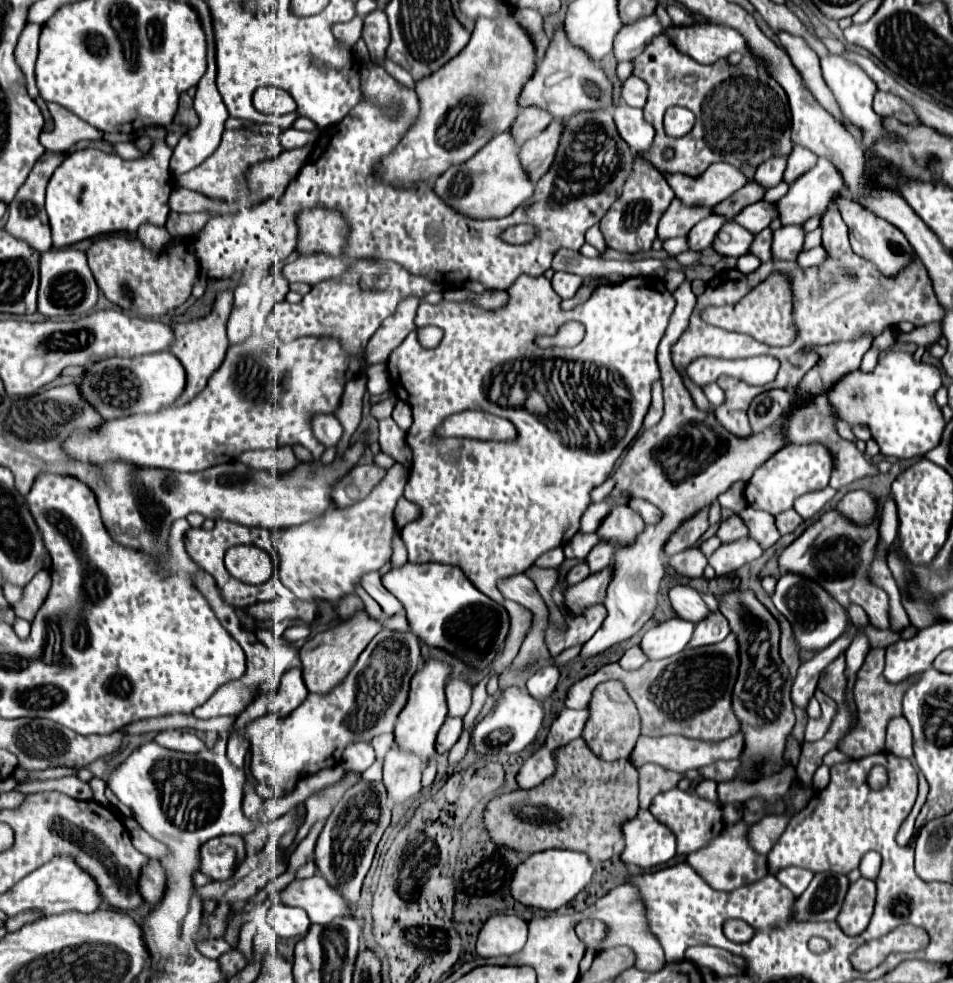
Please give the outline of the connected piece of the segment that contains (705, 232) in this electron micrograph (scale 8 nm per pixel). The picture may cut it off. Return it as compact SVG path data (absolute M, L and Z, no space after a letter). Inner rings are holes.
M710 214L708 218L700 220L690 232L688 232L688 244L690 244L690 250L694 252L700 252L704 248L708 248L718 232L718 228L722 228L726 220L722 220L722 216L716 216L716 214Z

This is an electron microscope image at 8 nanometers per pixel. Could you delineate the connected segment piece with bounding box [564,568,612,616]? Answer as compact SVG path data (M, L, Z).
M606 568L598 574L590 574L586 580L582 580L576 586L568 586L564 590L564 608L572 616L578 616L582 610L594 604L602 604L610 576L612 576L612 568Z

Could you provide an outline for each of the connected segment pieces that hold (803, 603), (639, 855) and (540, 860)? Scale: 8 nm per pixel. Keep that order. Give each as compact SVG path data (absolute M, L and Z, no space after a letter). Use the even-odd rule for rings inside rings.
M798 574L780 576L772 600L778 612L784 614L786 620L792 624L792 634L800 652L820 652L826 646L830 646L836 638L840 638L846 630L846 624L848 624L846 610L838 606L838 602L832 600L828 592L822 592L818 584L814 584L812 580L806 580L804 576L798 576Z
M640 810L632 820L624 822L622 836L626 840L620 854L624 864L654 868L666 864L676 854L676 836L648 810Z
M544 850L530 854L514 872L510 894L516 902L540 910L558 910L570 902L594 876L594 864L582 854L572 850Z

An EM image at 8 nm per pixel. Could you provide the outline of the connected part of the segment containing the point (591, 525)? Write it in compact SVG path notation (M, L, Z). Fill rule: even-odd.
M608 498L598 502L598 504L590 504L586 508L586 512L582 514L582 518L580 518L580 532L592 532L592 530L596 530L596 526L602 522L606 512L610 512L612 508L614 506L612 506L612 502L608 502Z

